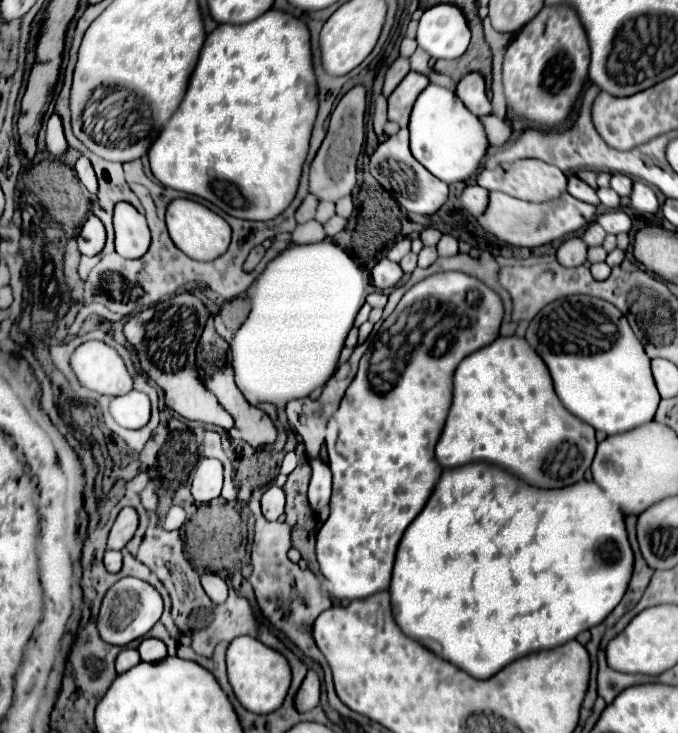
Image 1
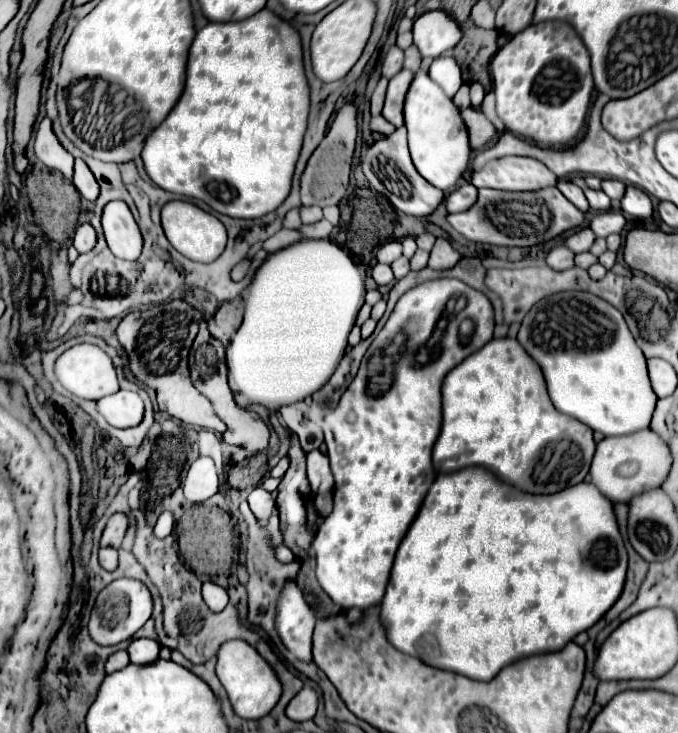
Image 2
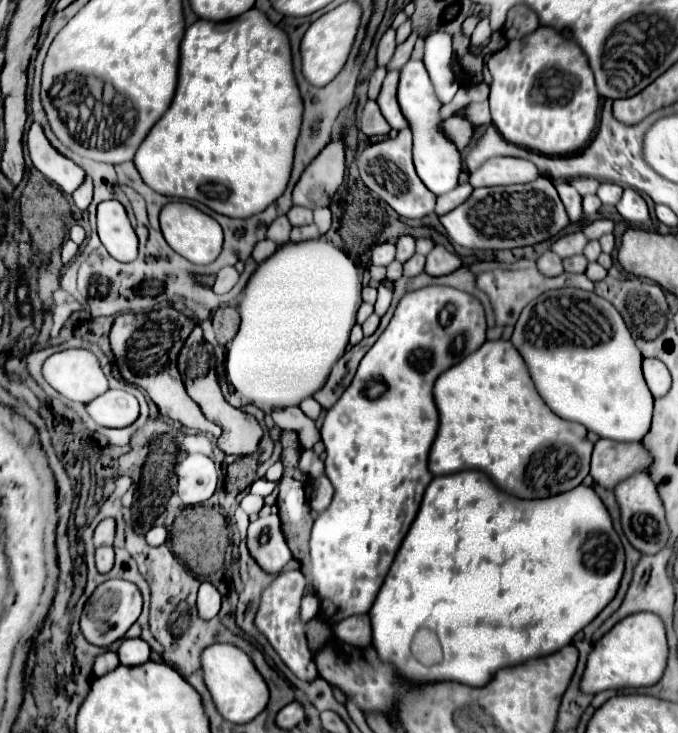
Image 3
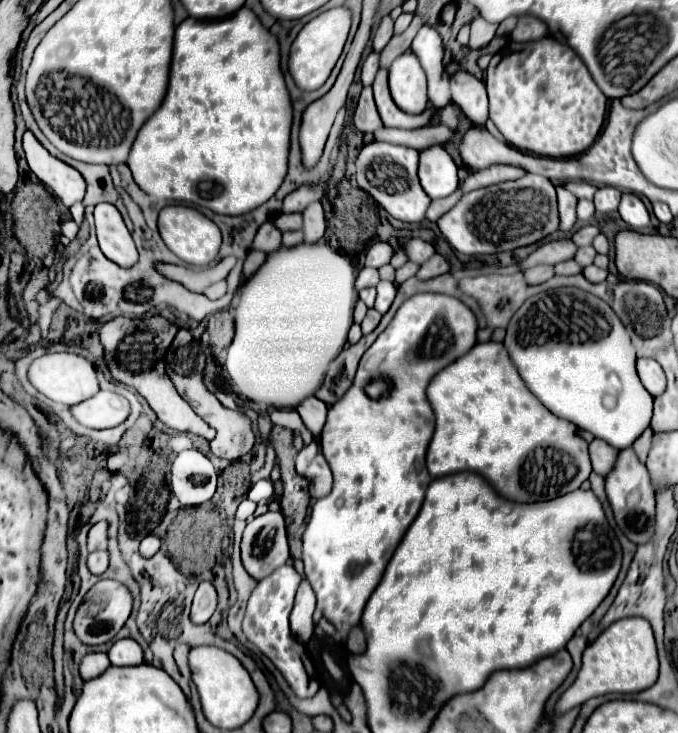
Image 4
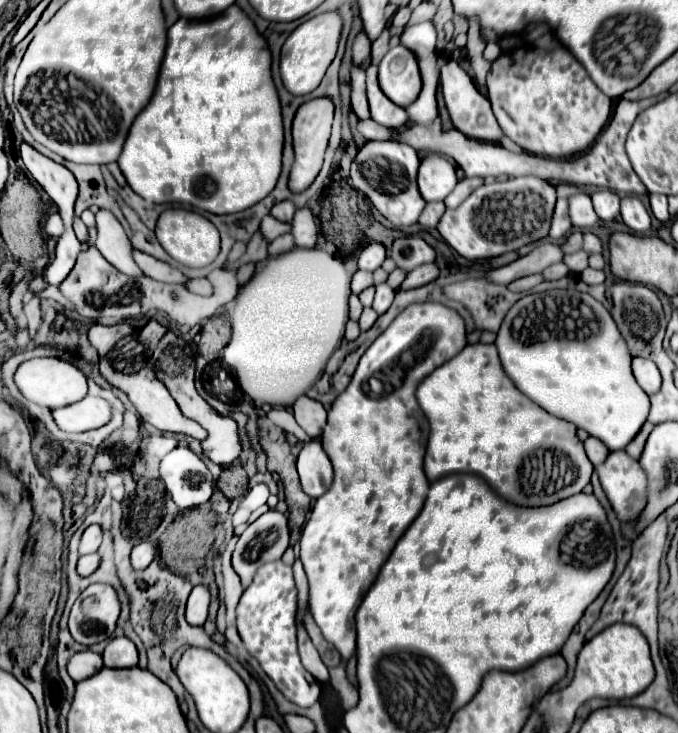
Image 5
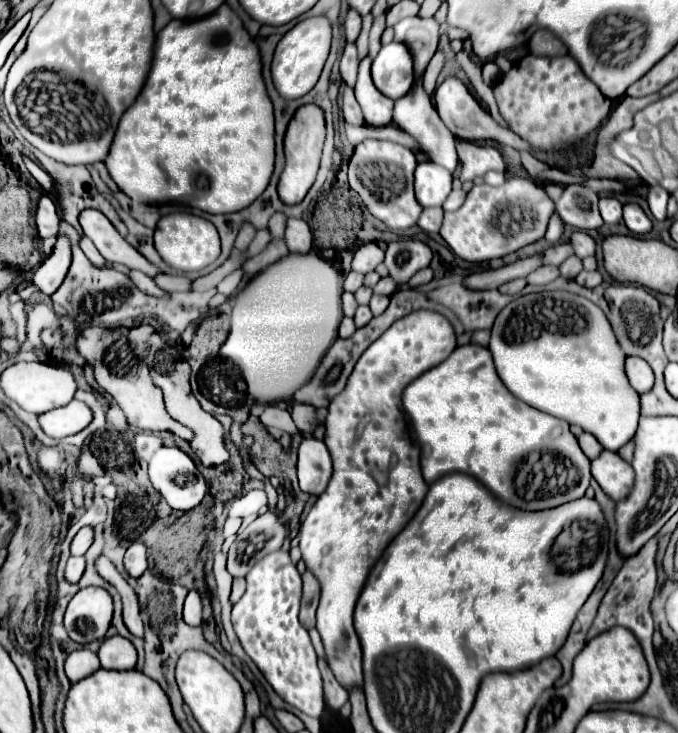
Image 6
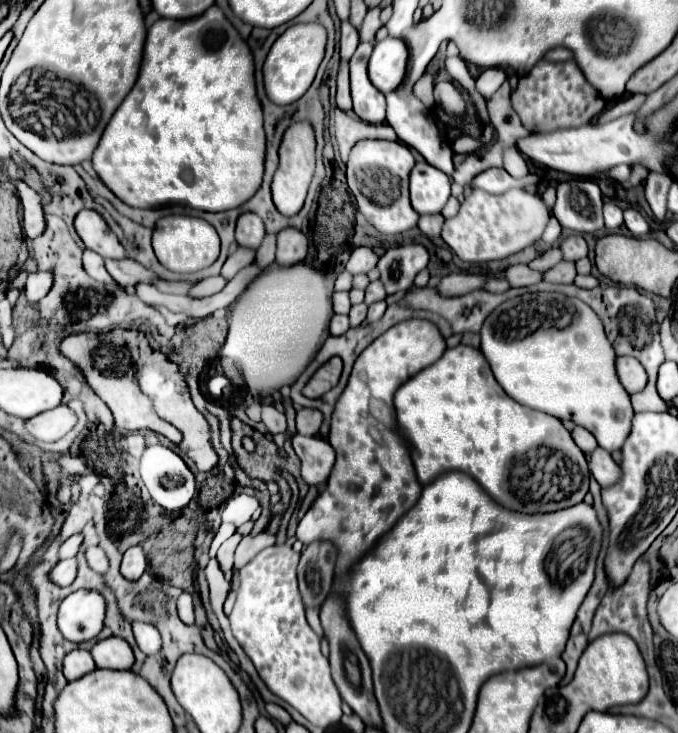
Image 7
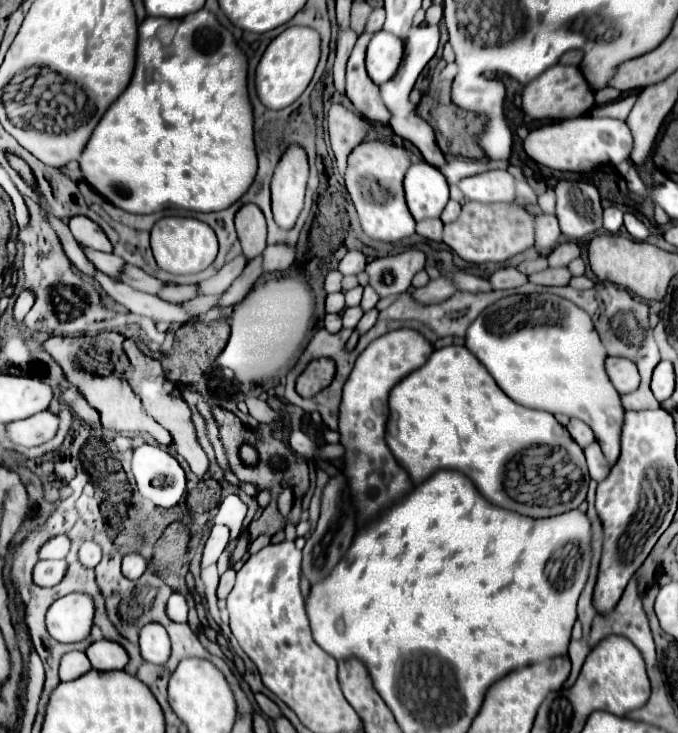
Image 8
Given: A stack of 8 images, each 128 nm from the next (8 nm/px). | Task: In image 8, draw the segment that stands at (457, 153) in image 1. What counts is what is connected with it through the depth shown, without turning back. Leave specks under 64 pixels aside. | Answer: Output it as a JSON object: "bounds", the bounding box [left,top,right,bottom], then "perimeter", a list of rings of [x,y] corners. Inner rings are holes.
{"bounds":[366,30,448,222],"perimeter":[[[380,30],[370,40],[368,54],[366,54],[366,70],[374,84],[380,86],[396,74],[402,62],[402,52],[404,52],[402,40],[398,36],[392,36],[390,32]],[[412,164],[404,178],[406,202],[416,222],[424,218],[438,218],[448,202],[448,182],[444,174],[426,164]]]}

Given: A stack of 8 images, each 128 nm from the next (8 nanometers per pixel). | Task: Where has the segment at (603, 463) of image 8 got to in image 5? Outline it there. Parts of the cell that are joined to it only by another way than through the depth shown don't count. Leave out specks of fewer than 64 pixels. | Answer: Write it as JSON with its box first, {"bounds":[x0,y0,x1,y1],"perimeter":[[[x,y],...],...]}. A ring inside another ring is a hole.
{"bounds":[596,450,646,524],"perimeter":[[[616,450],[616,452],[610,452],[610,456],[606,458],[604,464],[596,466],[596,472],[600,476],[600,484],[618,516],[620,522],[626,522],[626,524],[636,524],[640,520],[640,514],[646,506],[646,472],[642,470],[640,462],[630,458],[624,450]]]}

